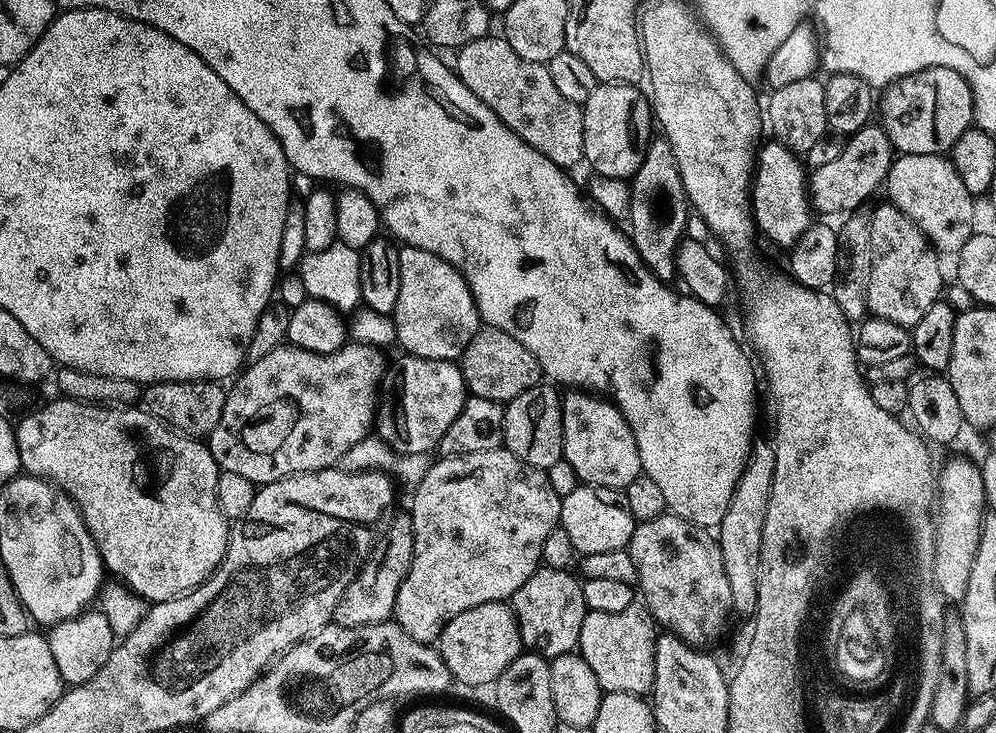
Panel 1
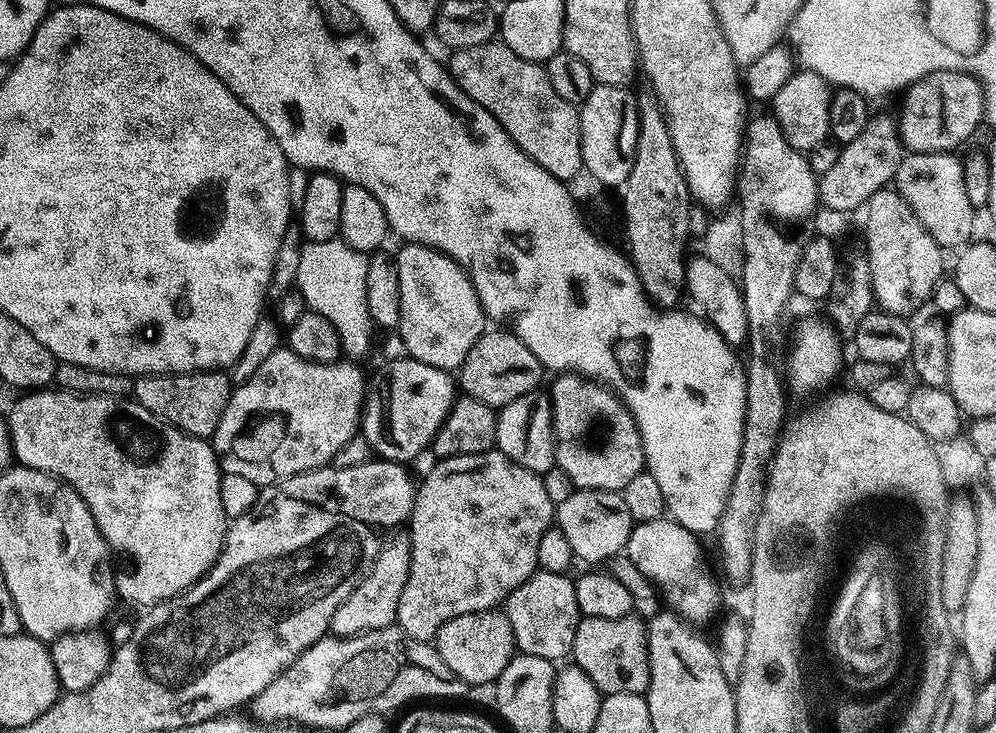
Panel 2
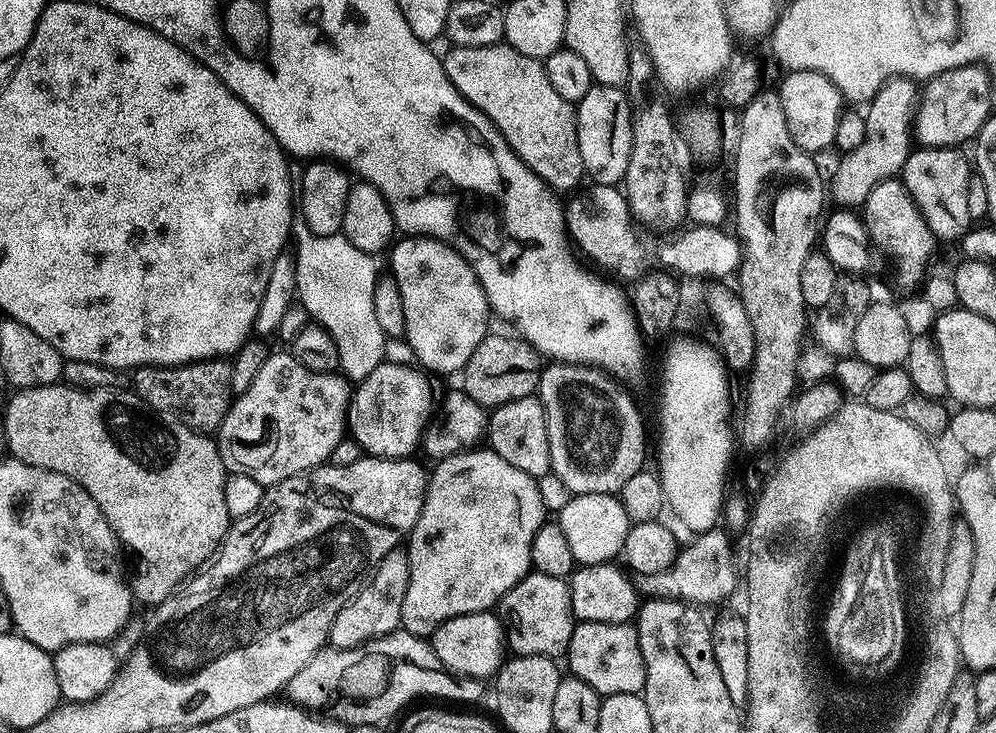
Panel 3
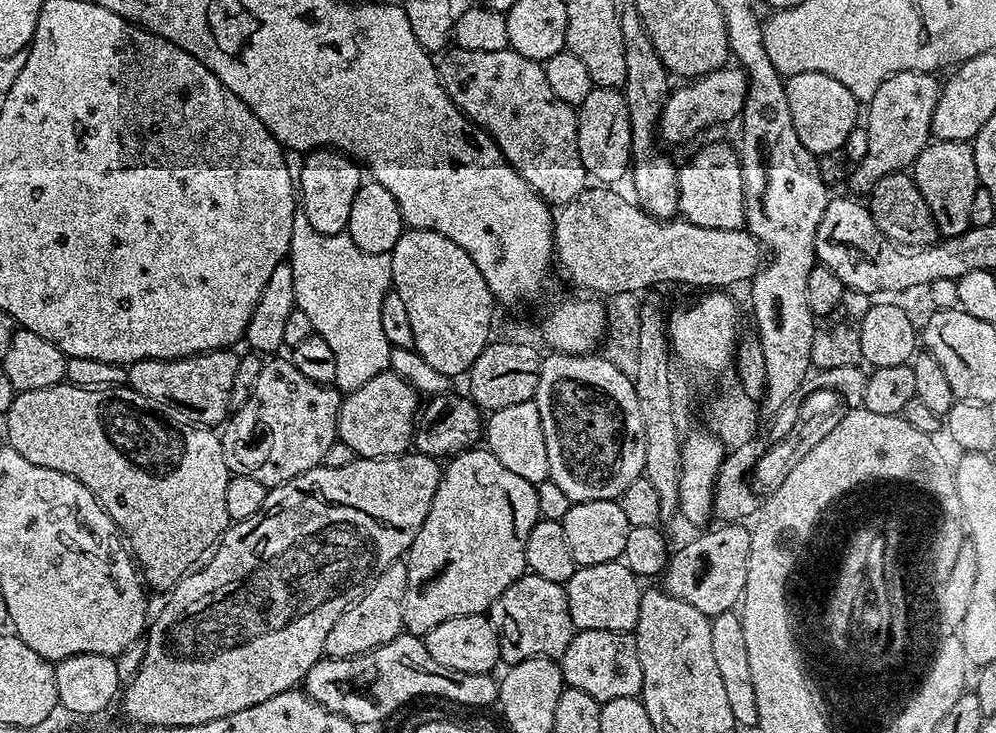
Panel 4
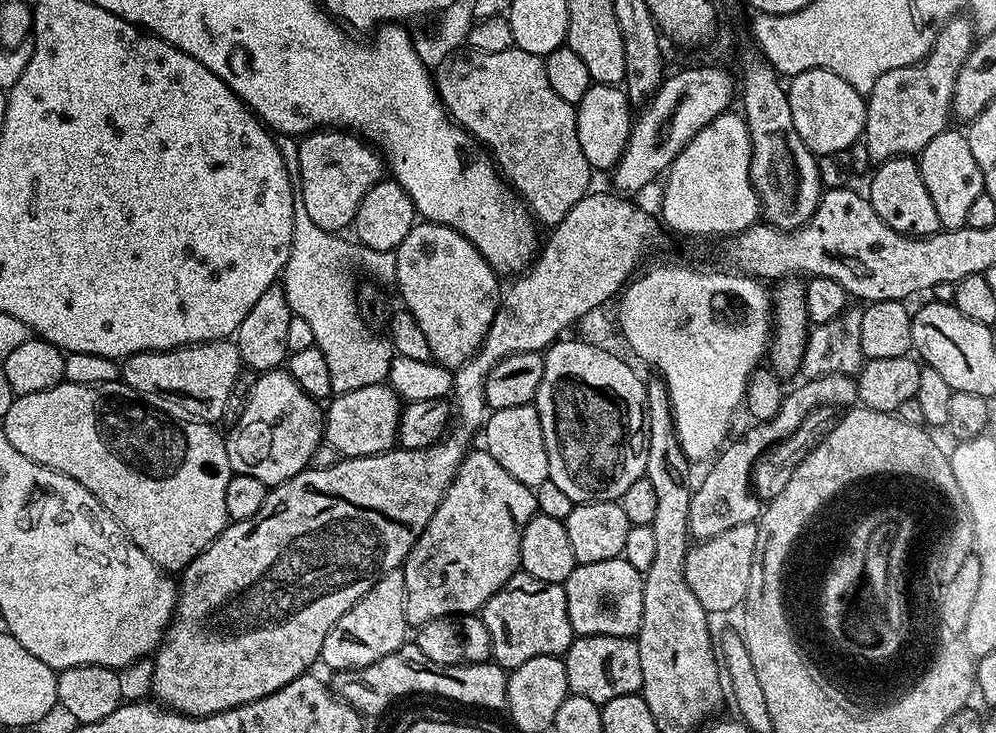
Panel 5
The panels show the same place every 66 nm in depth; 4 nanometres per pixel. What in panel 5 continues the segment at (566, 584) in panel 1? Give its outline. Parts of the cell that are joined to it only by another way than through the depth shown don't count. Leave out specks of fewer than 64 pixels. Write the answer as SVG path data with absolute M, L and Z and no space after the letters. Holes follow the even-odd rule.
M517 570L498 591L485 602L482 619L486 630L490 630L491 659L505 670L522 666L522 662L530 662L530 658L539 656L563 657L572 645L574 633L570 614L566 610L566 590L563 584L542 582L542 578L534 578L522 570Z

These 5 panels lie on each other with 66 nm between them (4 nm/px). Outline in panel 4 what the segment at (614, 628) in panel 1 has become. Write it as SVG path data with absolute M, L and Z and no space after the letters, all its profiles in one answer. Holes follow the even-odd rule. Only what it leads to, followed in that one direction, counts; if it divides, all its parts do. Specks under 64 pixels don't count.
M586 628L573 631L570 646L566 646L558 663L565 685L586 690L590 698L601 702L614 698L639 697L643 690L642 665L632 632Z

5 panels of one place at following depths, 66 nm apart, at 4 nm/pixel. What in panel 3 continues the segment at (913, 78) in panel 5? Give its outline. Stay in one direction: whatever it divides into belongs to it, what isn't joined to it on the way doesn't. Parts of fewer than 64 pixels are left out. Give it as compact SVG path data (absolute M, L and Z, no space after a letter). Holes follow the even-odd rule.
M893 78L877 90L876 96L866 108L866 134L856 149L845 151L840 165L830 181L830 200L836 206L852 210L863 205L864 199L882 182L899 177L914 144L911 128L914 124L914 105L918 100L918 88L907 78Z

